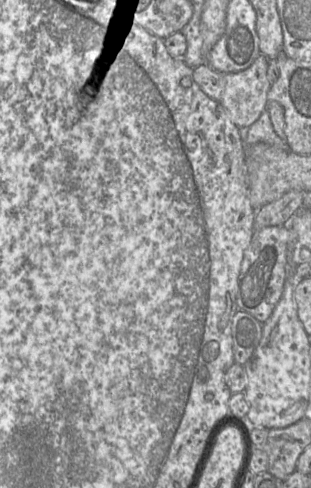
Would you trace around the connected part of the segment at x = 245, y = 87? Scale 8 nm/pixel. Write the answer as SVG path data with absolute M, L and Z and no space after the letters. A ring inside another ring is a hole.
M261 54L249 68L223 74L220 104L241 130L255 123L267 108L272 85L267 77L268 66L269 59Z

